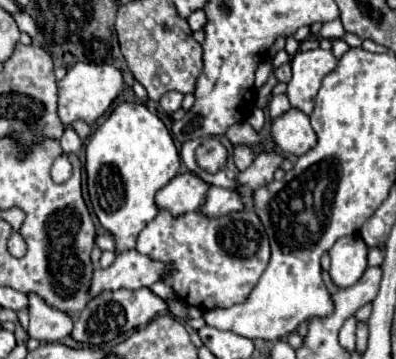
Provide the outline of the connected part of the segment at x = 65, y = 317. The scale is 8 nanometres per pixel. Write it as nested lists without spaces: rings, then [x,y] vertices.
[[[27,293],[29,297],[29,337],[41,343],[59,343],[73,329],[73,319],[69,313],[47,305],[37,293]]]

